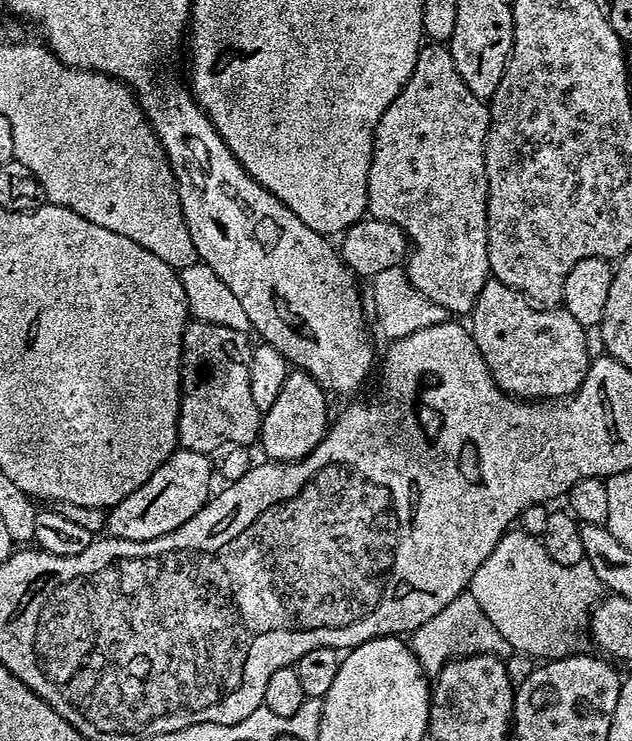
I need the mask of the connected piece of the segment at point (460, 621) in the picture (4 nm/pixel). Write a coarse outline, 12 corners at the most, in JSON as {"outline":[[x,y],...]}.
{"outline":[[454,598],[411,633],[425,673],[461,656],[507,657],[478,602]]}

